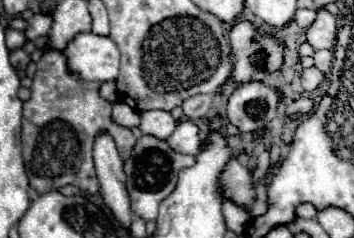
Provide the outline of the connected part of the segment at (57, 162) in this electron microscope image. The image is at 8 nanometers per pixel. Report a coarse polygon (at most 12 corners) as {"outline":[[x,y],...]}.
{"outline":[[45,51],[23,103],[23,159],[37,193],[97,193],[93,139],[109,131],[99,83]]}

